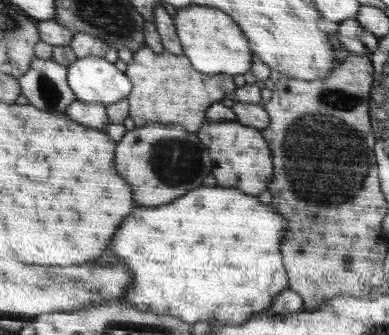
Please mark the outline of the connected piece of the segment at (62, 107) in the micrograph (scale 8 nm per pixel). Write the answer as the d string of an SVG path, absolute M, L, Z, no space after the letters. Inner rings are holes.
M36 57L20 84L30 103L51 113L66 112L66 107L77 99L67 83L67 66L52 58Z

